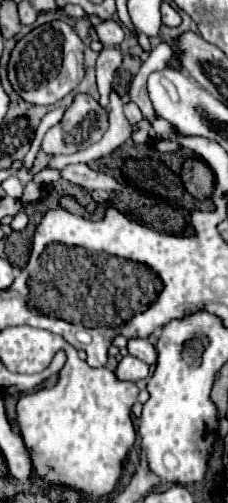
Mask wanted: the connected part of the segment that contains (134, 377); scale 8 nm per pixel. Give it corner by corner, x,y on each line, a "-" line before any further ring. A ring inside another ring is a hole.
127,355
117,365
117,377
125,381
139,381
149,377
149,365
133,355

